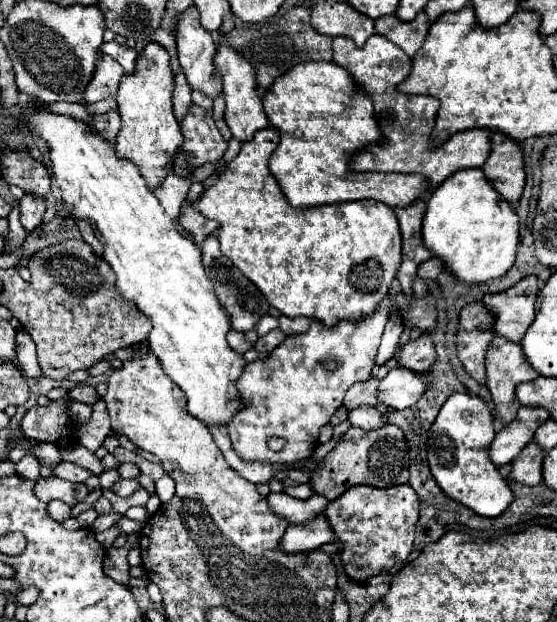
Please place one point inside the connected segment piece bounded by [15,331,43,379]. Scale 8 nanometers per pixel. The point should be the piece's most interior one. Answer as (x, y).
(26, 355)

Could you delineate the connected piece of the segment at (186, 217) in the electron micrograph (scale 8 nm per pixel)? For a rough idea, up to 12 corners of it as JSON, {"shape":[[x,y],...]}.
{"shape":[[195,205],[179,215],[185,231],[193,233],[195,243],[215,233],[215,221],[205,219]]}

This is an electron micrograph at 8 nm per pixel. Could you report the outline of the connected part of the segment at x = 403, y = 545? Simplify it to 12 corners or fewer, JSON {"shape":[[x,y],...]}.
{"shape":[[353,485],[325,519],[345,573],[365,581],[407,561],[419,497]]}

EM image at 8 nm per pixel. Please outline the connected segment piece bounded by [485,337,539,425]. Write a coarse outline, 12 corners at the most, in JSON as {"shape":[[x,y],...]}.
{"shape":[[491,341],[485,367],[495,415],[509,425],[515,387],[539,375],[521,345]]}

